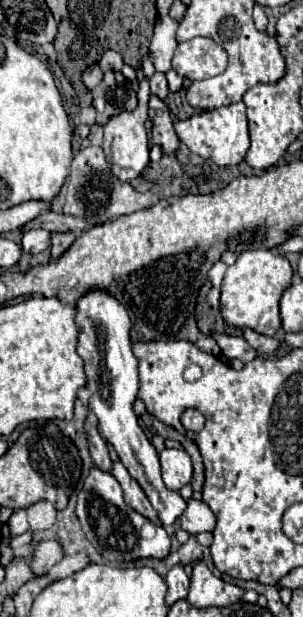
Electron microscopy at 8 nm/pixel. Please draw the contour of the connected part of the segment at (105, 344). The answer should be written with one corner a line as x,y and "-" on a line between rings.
91,291
77,301
77,325
81,327
79,337
79,355
85,361
85,375
87,375
87,389
93,393
89,399
89,409
95,413
99,421
99,429
103,437
115,447
121,463
127,467
131,477
141,485
145,495
149,497
151,505
159,513
163,525
171,525
187,507
187,501
173,489
167,489
161,479
159,455
155,453
153,443
145,435
139,425
139,417
133,413
133,403
139,391
139,377
137,377
137,359
131,351
131,319
125,307
115,301
105,291

